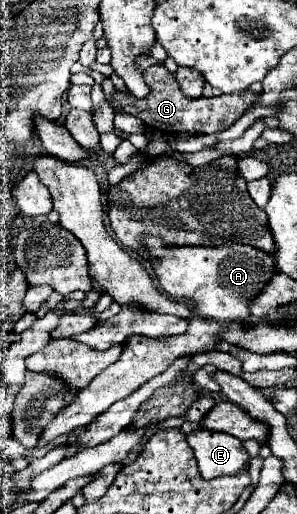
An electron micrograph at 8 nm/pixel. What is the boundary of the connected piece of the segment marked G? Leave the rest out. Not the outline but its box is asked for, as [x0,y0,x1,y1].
[108,64,260,134]

